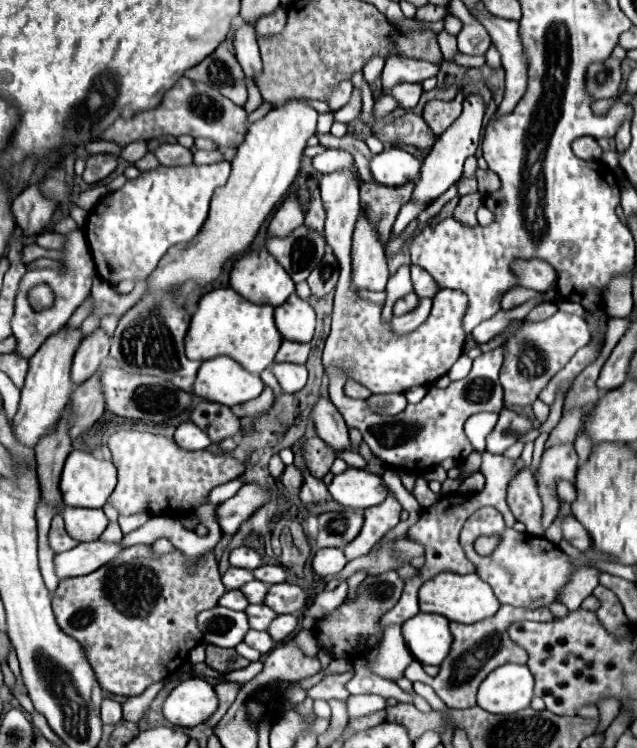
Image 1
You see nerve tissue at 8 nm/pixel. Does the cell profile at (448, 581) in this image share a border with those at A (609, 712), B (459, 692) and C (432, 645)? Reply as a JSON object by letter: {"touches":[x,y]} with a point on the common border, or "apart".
{"A":"apart","B":{"touches":[478,620]},"C":{"touches":[437,614]}}

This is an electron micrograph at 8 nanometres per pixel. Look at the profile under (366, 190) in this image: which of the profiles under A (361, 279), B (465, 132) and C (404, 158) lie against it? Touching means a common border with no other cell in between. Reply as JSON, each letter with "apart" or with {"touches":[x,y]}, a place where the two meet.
{"A":{"touches":[374,227]},"B":{"touches":[412,191]},"C":{"touches":[393,186]}}

